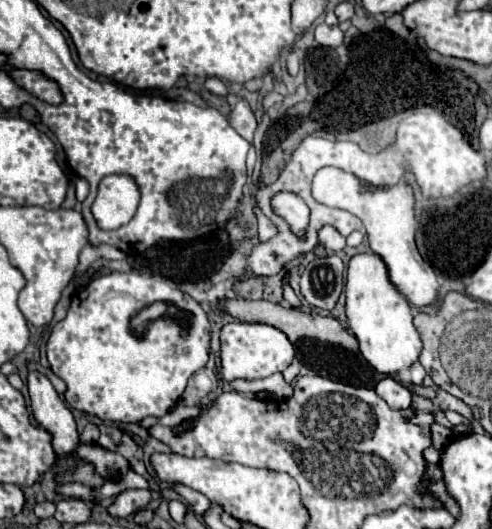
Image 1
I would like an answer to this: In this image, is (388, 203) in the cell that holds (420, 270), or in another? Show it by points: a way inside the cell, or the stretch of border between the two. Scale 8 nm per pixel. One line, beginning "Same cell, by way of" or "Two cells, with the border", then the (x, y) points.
Same cell, by way of (416, 269)

